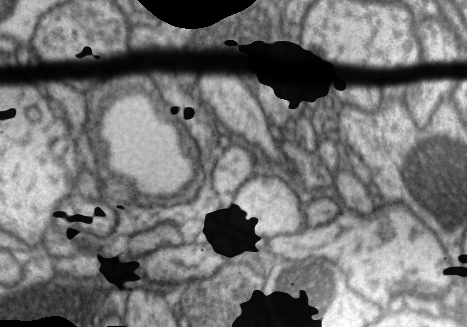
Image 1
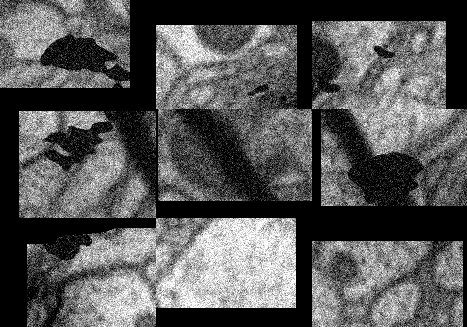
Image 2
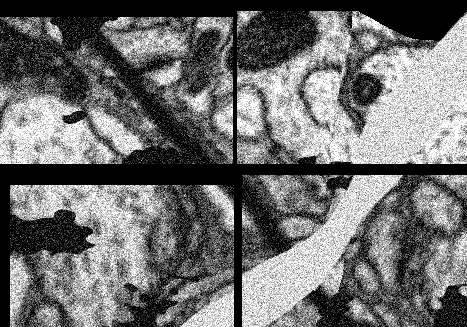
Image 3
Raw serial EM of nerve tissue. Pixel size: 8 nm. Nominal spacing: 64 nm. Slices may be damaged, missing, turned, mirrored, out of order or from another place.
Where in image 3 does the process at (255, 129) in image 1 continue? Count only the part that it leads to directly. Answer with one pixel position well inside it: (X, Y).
(241, 106)

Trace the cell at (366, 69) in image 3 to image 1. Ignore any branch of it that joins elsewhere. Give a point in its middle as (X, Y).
(360, 57)

